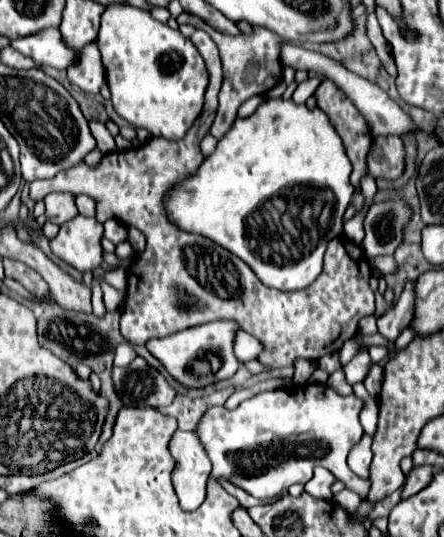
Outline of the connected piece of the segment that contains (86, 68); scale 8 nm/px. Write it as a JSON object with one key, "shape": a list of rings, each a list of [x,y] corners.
{"shape":[[[89,44],[79,52],[79,64],[67,70],[67,78],[83,92],[99,94],[99,88],[105,84],[105,68],[97,44]]]}

